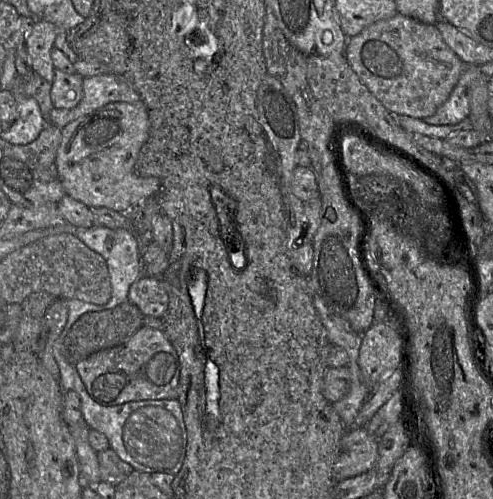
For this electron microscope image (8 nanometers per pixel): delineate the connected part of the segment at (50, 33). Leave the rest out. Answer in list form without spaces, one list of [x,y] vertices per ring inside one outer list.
[[[36,21],[26,37],[25,47],[32,65],[32,70],[49,82],[53,82],[55,66],[51,58],[51,50],[58,30],[48,21]]]

